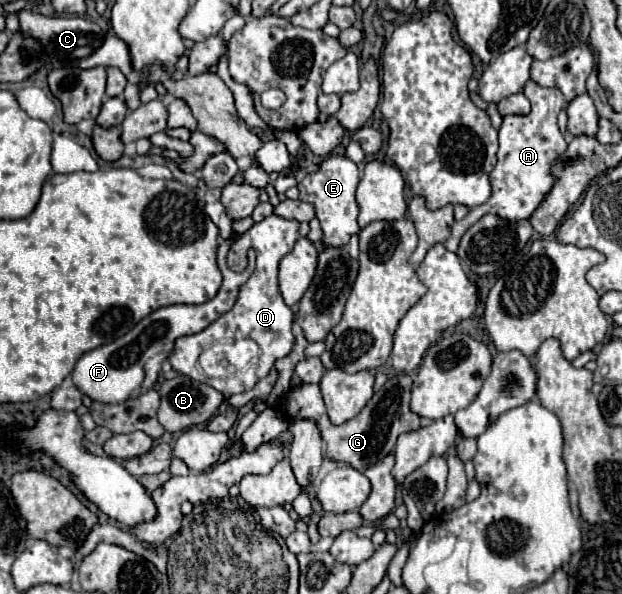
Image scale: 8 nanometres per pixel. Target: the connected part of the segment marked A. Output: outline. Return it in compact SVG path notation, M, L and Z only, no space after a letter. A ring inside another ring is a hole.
M531 80L525 84L523 94L531 102L531 112L525 114L525 116L505 116L503 118L503 124L499 128L497 164L491 172L493 194L485 204L481 204L477 208L471 208L465 218L461 218L453 224L451 236L445 242L445 248L451 250L451 252L457 252L461 236L481 216L497 214L497 216L507 218L507 220L529 218L553 186L553 176L549 172L551 164L567 148L567 142L565 142L565 138L563 138L563 134L559 132L559 126L557 126L557 114L567 106L567 100L563 98L563 94L559 90L543 88L543 86L539 86Z

